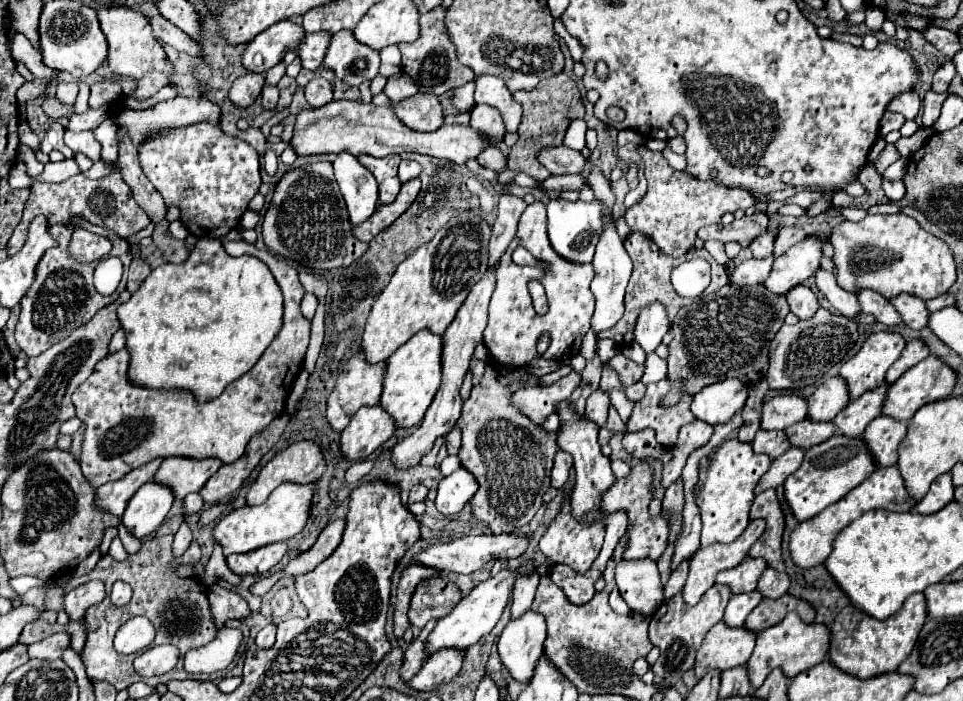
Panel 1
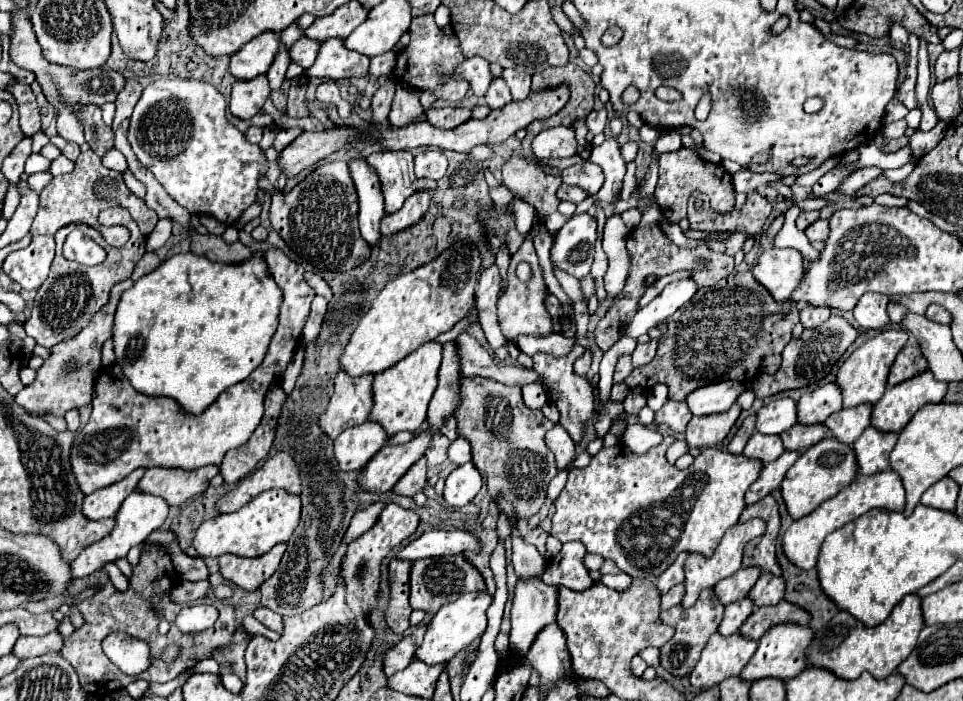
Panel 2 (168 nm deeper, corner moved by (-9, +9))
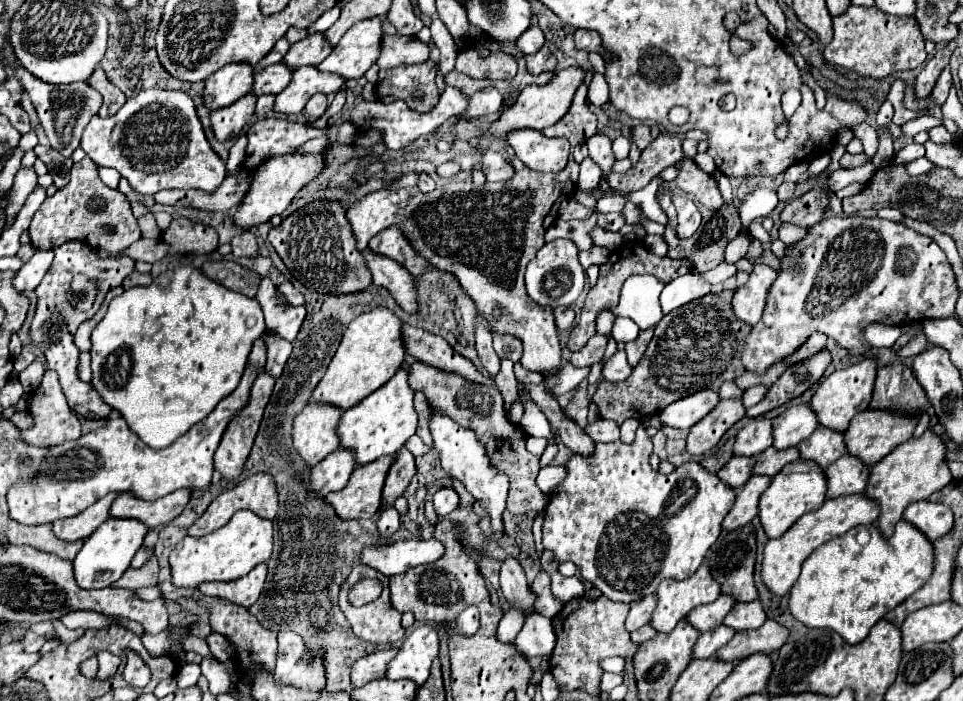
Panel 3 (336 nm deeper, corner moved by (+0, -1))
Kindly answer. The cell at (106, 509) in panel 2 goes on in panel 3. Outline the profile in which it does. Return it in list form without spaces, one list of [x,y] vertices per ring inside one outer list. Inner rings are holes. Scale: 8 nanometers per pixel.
[[[107,494],[81,514],[73,518],[65,518],[59,522],[53,522],[53,534],[63,542],[75,542],[89,538],[99,524],[103,524],[109,518],[109,506],[115,500],[117,494]]]

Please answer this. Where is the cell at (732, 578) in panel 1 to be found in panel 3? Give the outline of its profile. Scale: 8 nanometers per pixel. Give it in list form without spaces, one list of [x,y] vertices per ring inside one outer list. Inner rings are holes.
[[[721,594],[715,602],[703,604],[703,606],[697,606],[695,610],[691,610],[691,612],[685,616],[685,620],[687,620],[695,630],[699,630],[699,632],[703,634],[703,632],[709,632],[709,630],[721,626],[723,618],[725,618],[727,612],[733,608],[733,604],[735,604],[735,600],[733,600],[731,596]]]

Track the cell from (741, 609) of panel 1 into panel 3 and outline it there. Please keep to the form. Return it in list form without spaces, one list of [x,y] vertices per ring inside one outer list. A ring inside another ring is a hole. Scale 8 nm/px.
[[[719,626],[707,634],[701,634],[699,640],[695,642],[695,648],[693,648],[693,658],[711,658],[721,646],[725,646],[731,638],[733,638],[733,630],[727,628],[727,626]]]

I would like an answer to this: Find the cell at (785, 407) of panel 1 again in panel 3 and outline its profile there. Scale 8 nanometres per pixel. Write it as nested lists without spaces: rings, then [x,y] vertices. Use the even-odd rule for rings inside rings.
[[[757,418],[743,426],[735,436],[733,454],[735,456],[757,456],[773,444],[771,420]]]

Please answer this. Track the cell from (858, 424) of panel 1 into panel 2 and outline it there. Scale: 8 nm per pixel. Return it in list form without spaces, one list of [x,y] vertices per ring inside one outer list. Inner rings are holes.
[[[858,404],[854,408],[842,408],[840,412],[828,416],[824,422],[830,430],[830,436],[836,436],[840,442],[852,444],[864,428],[870,426],[874,404]]]

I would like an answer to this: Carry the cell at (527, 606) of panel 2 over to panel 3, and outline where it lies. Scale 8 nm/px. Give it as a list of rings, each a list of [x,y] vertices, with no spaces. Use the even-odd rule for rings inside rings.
[[[507,556],[501,564],[501,590],[511,606],[523,608],[527,614],[535,612],[533,610],[535,594],[527,586],[525,570],[521,568],[521,564],[513,556]]]

